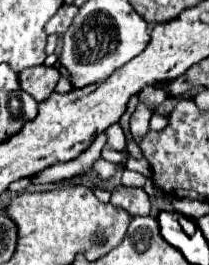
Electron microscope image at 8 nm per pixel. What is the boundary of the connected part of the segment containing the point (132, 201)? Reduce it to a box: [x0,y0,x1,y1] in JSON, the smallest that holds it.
[111,185,151,217]

